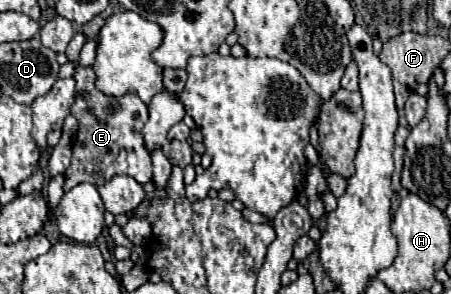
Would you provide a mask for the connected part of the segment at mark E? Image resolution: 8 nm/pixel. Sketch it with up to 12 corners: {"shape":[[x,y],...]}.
{"shape":[[77,66],[79,130],[63,190],[153,176],[147,104],[97,92]]}

